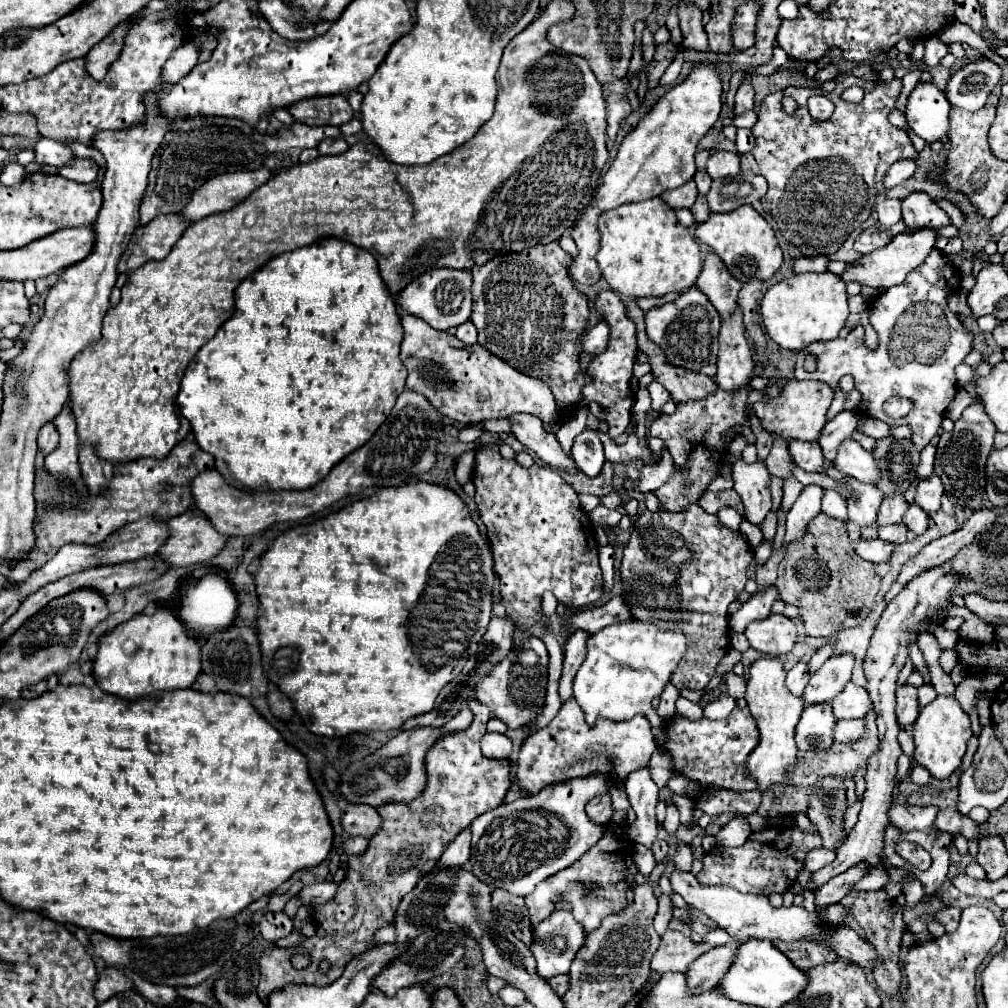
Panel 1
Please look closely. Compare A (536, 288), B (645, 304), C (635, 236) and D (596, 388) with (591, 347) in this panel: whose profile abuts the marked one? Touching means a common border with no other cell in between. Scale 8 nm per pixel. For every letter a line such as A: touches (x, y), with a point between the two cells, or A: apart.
A: touches (580, 342)
B: apart
C: apart
D: touches (607, 338)

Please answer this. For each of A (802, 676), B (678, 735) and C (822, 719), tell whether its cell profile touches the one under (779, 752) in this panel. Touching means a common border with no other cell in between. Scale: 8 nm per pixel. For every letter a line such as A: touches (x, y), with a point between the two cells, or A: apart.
A: touches (790, 689)
B: touches (755, 747)
C: touches (795, 728)

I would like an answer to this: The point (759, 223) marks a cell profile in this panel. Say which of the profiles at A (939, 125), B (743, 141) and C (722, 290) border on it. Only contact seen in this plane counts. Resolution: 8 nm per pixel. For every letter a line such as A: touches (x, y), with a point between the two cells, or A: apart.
A: apart
B: apart
C: touches (725, 266)

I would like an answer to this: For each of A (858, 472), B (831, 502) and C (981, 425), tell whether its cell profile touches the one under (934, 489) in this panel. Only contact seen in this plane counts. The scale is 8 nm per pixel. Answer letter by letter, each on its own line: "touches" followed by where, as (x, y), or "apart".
A: apart
B: apart
C: touches (940, 480)

